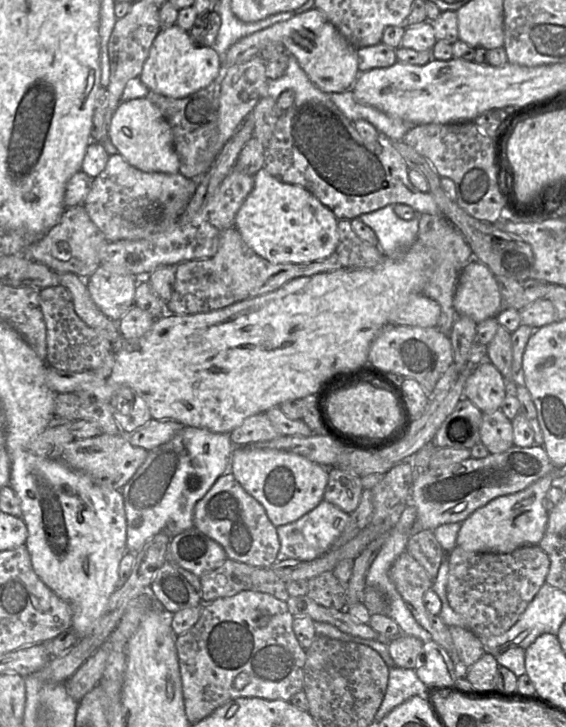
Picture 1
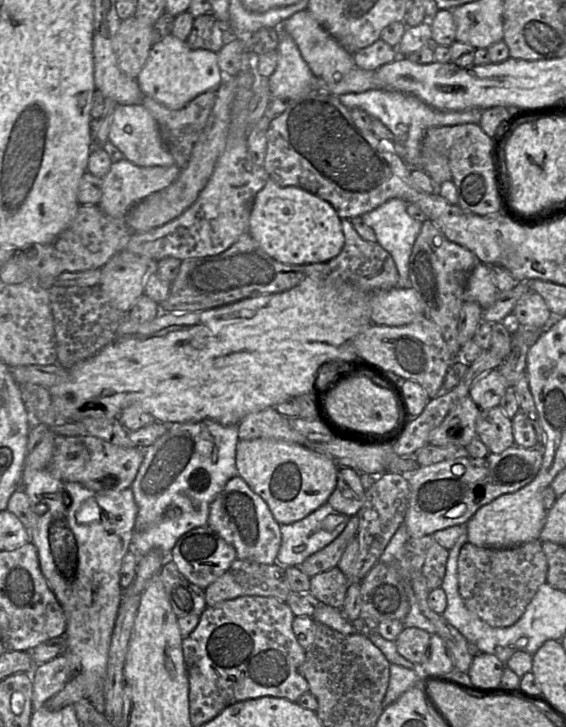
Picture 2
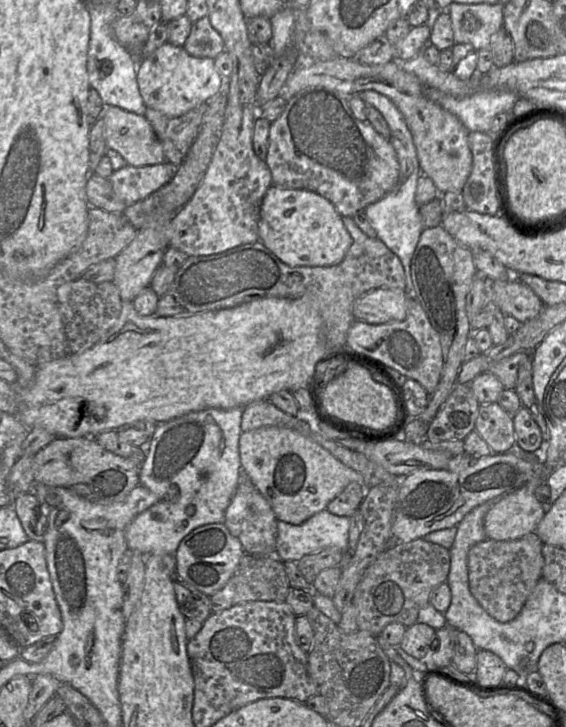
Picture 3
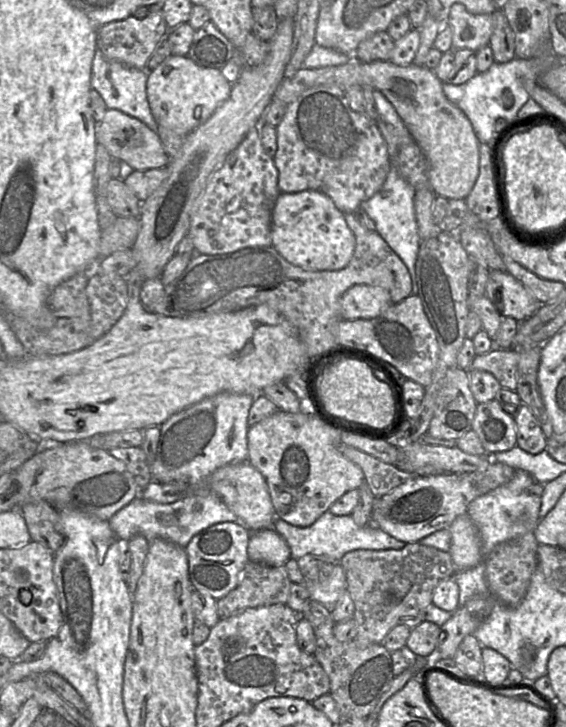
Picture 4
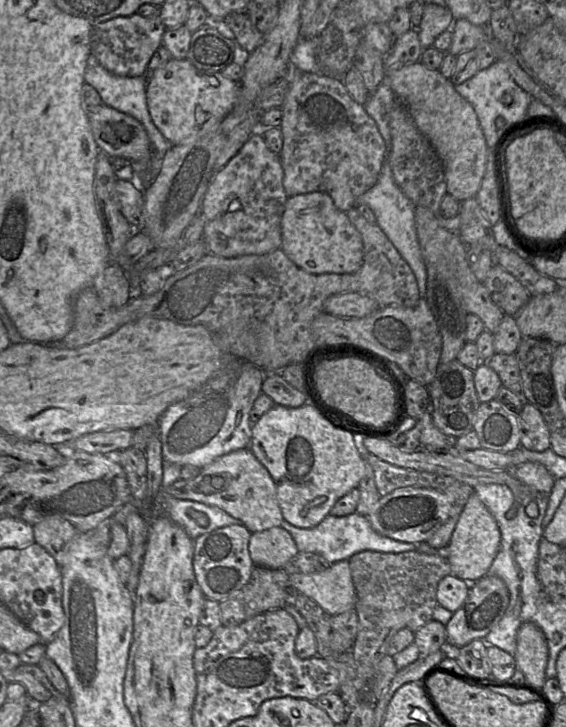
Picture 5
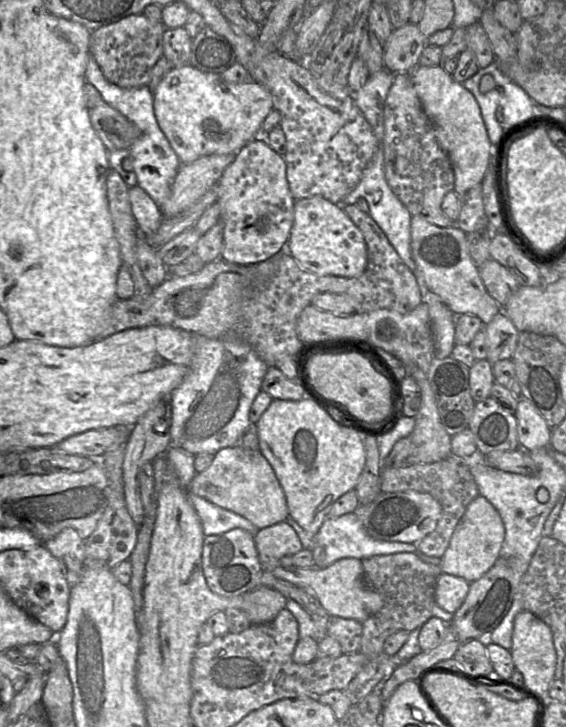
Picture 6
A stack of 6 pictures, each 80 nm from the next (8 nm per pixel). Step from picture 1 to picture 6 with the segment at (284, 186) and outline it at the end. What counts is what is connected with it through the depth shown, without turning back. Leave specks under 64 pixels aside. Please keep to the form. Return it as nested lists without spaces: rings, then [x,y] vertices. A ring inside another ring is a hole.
[[[322,196],[295,200],[294,222],[288,239],[288,247],[289,255],[303,269],[315,275],[359,277],[367,266],[367,246],[362,232],[345,213],[342,205],[336,205]]]

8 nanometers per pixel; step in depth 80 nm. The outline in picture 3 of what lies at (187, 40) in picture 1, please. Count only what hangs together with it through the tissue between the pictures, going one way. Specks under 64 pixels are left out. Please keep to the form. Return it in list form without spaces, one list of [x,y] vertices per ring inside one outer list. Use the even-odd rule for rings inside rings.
[[[170,42],[143,57],[137,66],[137,81],[146,106],[167,116],[178,117],[207,102],[224,87],[225,78],[216,69],[214,60],[194,57],[184,46],[176,46]]]

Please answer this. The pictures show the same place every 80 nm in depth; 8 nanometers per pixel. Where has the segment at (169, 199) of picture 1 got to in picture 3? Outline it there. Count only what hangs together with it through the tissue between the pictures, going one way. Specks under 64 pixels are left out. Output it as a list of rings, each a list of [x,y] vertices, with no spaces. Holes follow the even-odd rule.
[[[169,162],[141,167],[128,164],[114,170],[109,181],[116,196],[128,207],[166,185],[177,169]]]

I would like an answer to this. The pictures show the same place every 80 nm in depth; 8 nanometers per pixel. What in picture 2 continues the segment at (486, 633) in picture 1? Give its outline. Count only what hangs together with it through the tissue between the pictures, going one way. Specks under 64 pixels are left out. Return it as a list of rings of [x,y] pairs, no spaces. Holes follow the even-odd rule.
[[[540,539],[503,549],[466,543],[458,557],[458,590],[465,606],[481,620],[491,627],[505,628],[521,618],[538,588],[546,583],[547,572]]]

